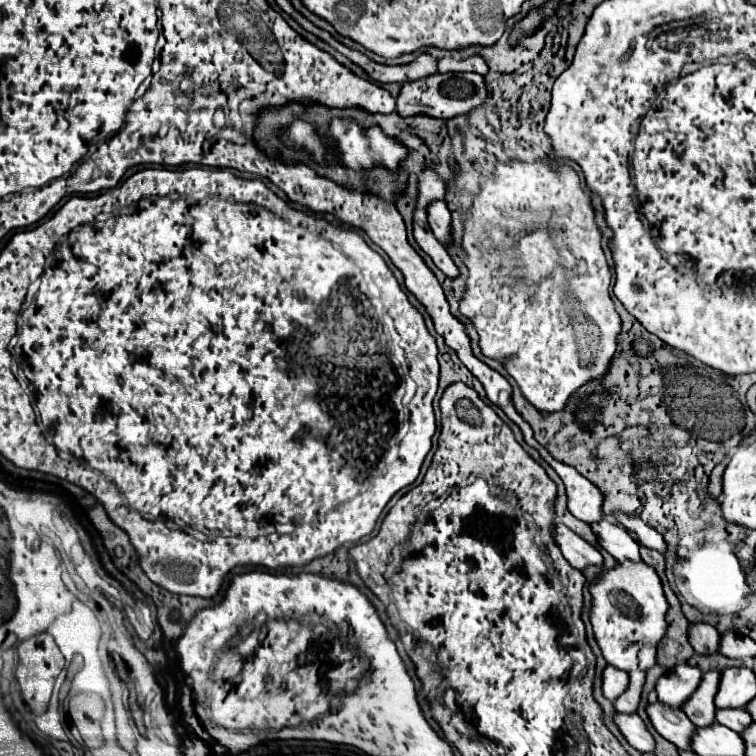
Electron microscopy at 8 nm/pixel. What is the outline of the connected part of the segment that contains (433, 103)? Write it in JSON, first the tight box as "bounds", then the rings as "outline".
{"bounds":[397,72,485,118],"outline":[[[449,72],[449,74],[431,74],[419,80],[411,80],[401,84],[399,96],[397,96],[397,112],[407,118],[407,116],[433,116],[433,118],[455,118],[457,114],[467,114],[473,108],[481,106],[485,102],[485,82],[483,76],[475,72]]]}

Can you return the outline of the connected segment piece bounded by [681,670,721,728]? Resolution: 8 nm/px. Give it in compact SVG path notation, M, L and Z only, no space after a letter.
M717 670L705 672L695 694L691 694L689 702L685 702L685 706L681 708L687 714L687 718L691 718L691 722L699 728L715 724L715 710L717 708L713 704L713 698L719 688L719 678L721 678L721 674Z

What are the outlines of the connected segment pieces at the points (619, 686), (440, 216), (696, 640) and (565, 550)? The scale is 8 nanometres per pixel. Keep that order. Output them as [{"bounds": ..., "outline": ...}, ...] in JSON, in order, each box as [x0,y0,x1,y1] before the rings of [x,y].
[{"bounds":[603,666,629,700],"outline":[[[605,666],[603,670],[603,696],[605,698],[615,700],[625,690],[627,684],[629,684],[627,672],[621,672],[613,666]]]},{"bounds":[427,200,451,244],"outline":[[[437,200],[427,206],[427,222],[439,242],[443,242],[443,244],[451,242],[451,232],[449,232],[451,230],[451,214],[449,214],[445,202]]]},{"bounds":[689,624,719,654],"outline":[[[689,624],[689,644],[697,654],[719,652],[719,632],[711,624]]]},{"bounds":[553,524,603,570],"outline":[[[553,524],[553,540],[557,542],[561,554],[565,556],[565,560],[577,568],[583,570],[589,564],[595,566],[603,566],[603,556],[589,544],[585,542],[581,536],[577,536],[573,530],[569,530],[563,524]]]}]

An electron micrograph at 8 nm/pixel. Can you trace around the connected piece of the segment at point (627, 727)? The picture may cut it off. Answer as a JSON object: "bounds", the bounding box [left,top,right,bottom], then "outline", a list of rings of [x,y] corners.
{"bounds":[615,712,655,752],"outline":[[[615,712],[615,724],[621,730],[621,734],[627,738],[627,742],[639,750],[639,752],[653,752],[655,748],[655,740],[653,736],[647,732],[643,720],[637,714],[621,714]]]}

